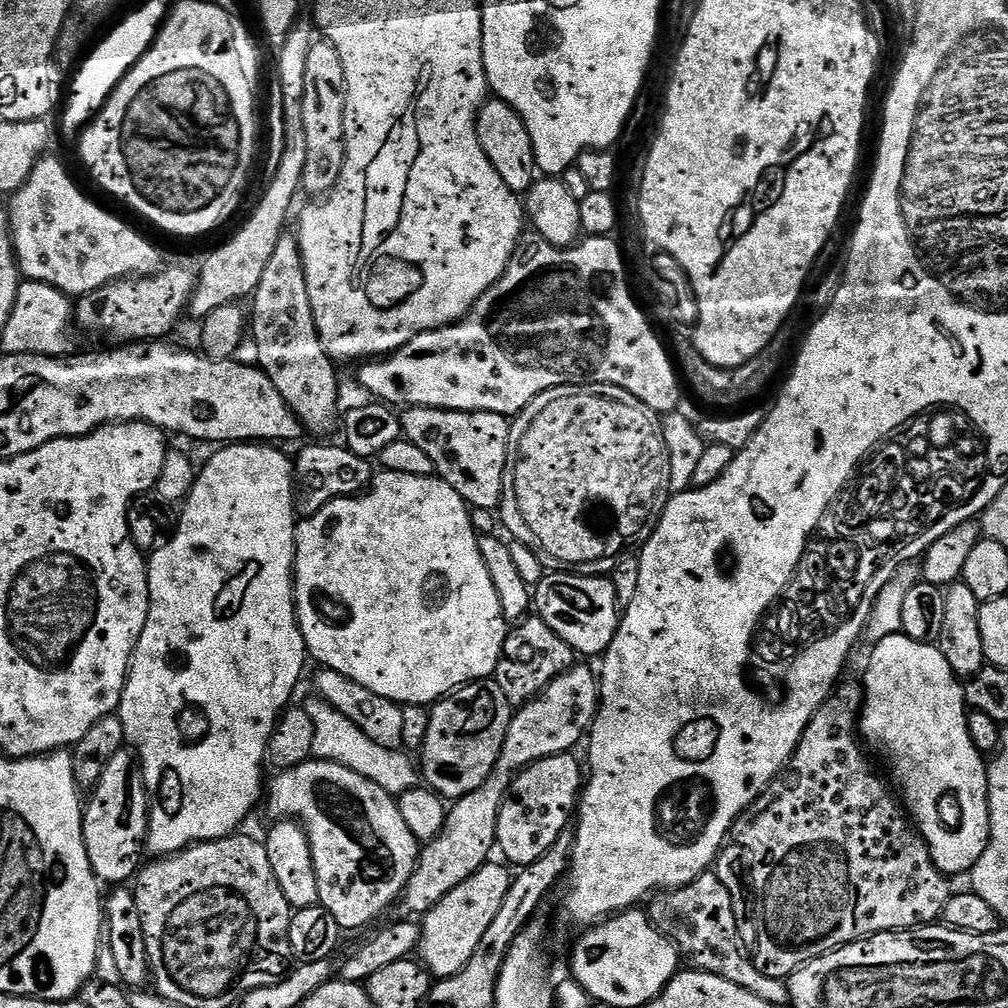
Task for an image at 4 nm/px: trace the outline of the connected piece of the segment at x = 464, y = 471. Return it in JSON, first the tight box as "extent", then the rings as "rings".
{"extent":[400,408,513,508],"rings":[[[404,408],[400,416],[403,439],[430,454],[436,476],[444,480],[472,508],[501,507],[509,471],[508,443],[513,425],[509,417],[493,412],[455,412],[441,408]]]}

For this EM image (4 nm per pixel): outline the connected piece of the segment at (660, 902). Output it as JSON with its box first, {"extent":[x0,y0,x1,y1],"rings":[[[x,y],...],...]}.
{"extent":[646,870,788,1006],"rings":[[[709,870],[681,888],[653,895],[646,911],[655,928],[676,945],[681,957],[686,958],[687,963],[689,960],[693,969],[726,978],[726,982],[734,982],[734,986],[750,990],[750,994],[758,994],[758,998],[773,1006],[788,1004],[787,983],[762,975],[755,963],[749,957],[748,960],[744,957],[747,955],[736,939],[734,906],[730,906],[730,893],[726,891],[726,886],[722,886],[715,871]]]}

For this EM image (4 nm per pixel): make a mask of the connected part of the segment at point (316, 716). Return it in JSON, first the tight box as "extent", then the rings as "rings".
{"extent":[303,698,421,798],"rings":[[[313,698],[303,707],[306,714],[310,714],[310,726],[314,730],[312,754],[315,759],[346,766],[354,770],[354,774],[362,774],[362,778],[382,786],[382,790],[386,790],[394,798],[399,798],[403,792],[421,783],[421,773],[417,765],[416,768],[412,765],[412,760],[408,757],[411,755],[407,751],[378,746],[378,742],[374,742],[374,738],[366,738],[366,734],[362,734],[362,730],[358,730],[358,726],[354,726],[354,722],[346,718],[346,714],[342,714],[342,710],[334,710],[334,706],[322,699]]]}

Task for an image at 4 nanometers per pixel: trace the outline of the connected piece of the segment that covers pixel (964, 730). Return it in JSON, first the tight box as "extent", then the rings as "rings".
{"extent":[858,634,990,878],"rings":[[[905,634],[882,638],[871,649],[868,673],[862,679],[864,706],[860,709],[858,732],[869,749],[877,748],[888,759],[891,783],[902,797],[903,807],[924,837],[934,866],[949,878],[971,873],[982,858],[990,838],[988,813],[988,770],[985,757],[974,746],[968,729],[969,709],[956,671],[946,662],[935,643],[912,640]]]}

